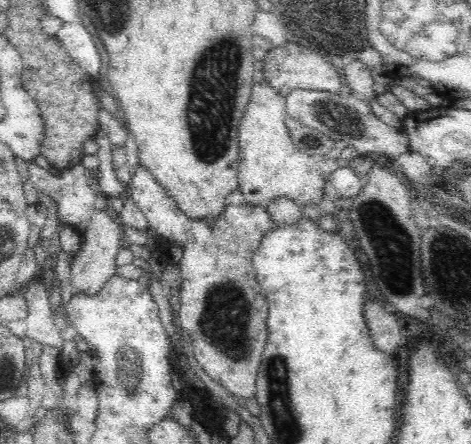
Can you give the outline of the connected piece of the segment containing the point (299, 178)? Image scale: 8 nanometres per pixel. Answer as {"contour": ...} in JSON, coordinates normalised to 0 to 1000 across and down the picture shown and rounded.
{"contour":[[[563,180],[535,189],[531,230],[518,250],[518,266],[510,279],[510,342],[507,426],[516,432],[520,459],[567,462],[582,446],[603,444],[633,464],[679,459],[684,455],[684,423],[688,417],[688,390],[671,367],[671,360],[648,342],[637,342],[622,322],[611,300],[605,270],[611,266],[605,223],[594,216]]]}

